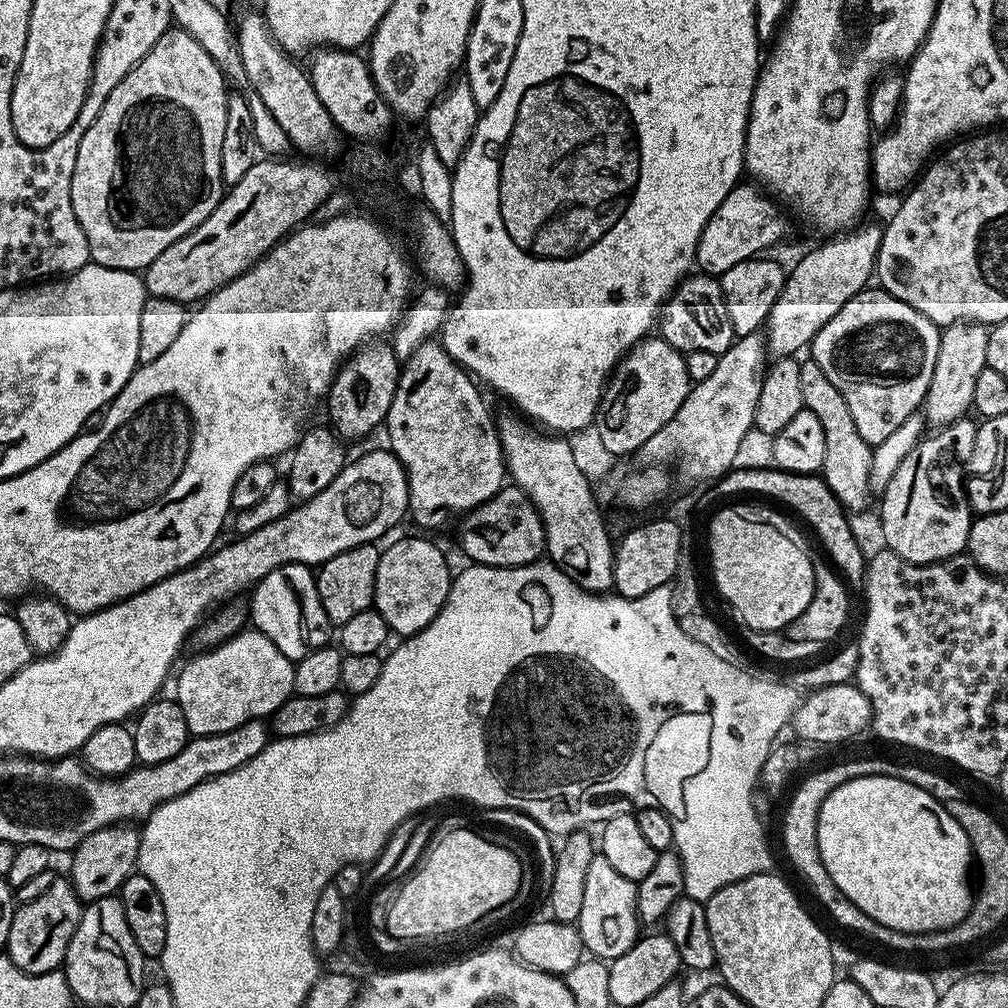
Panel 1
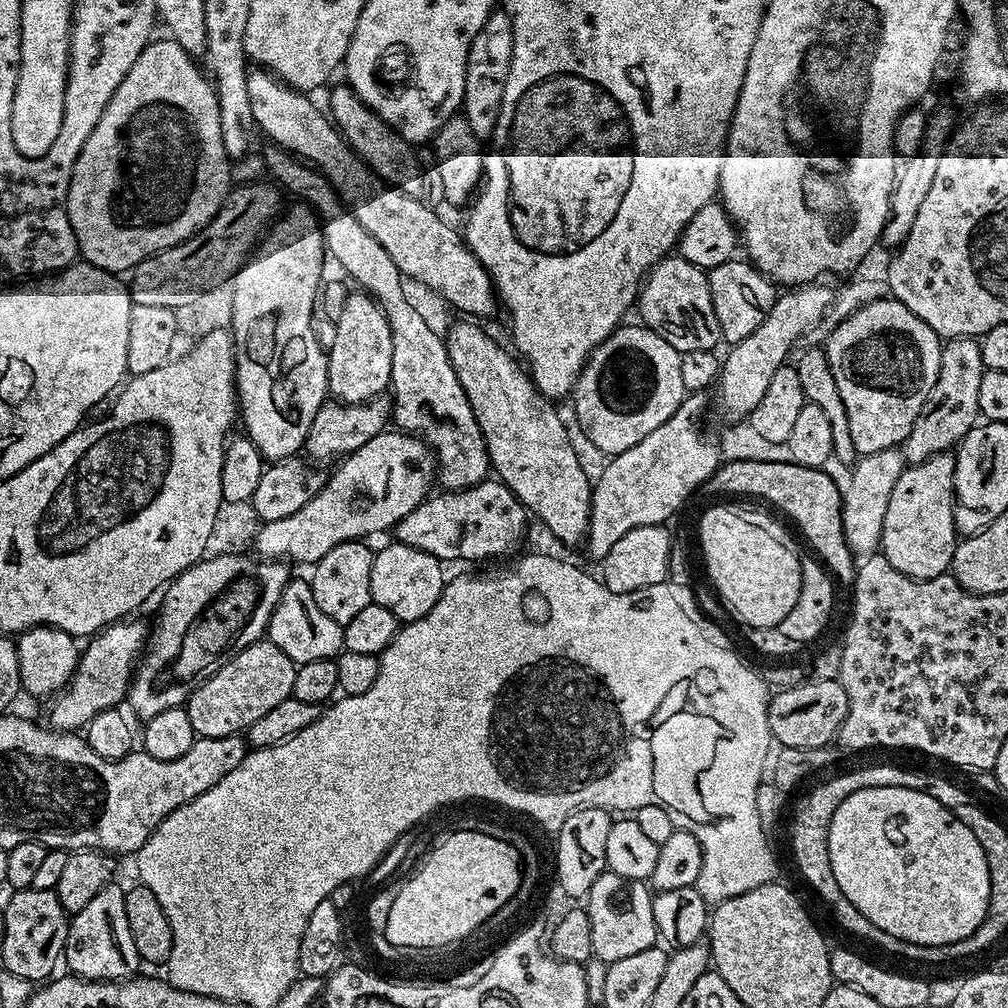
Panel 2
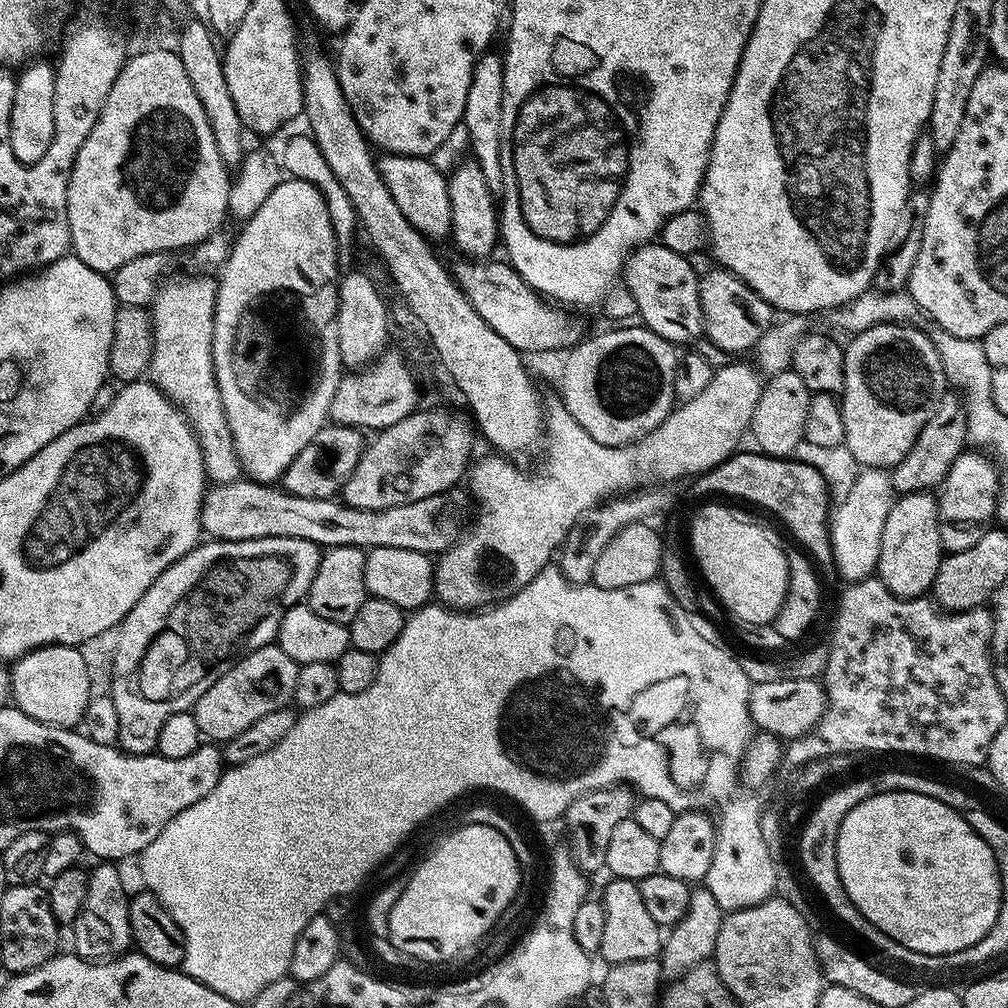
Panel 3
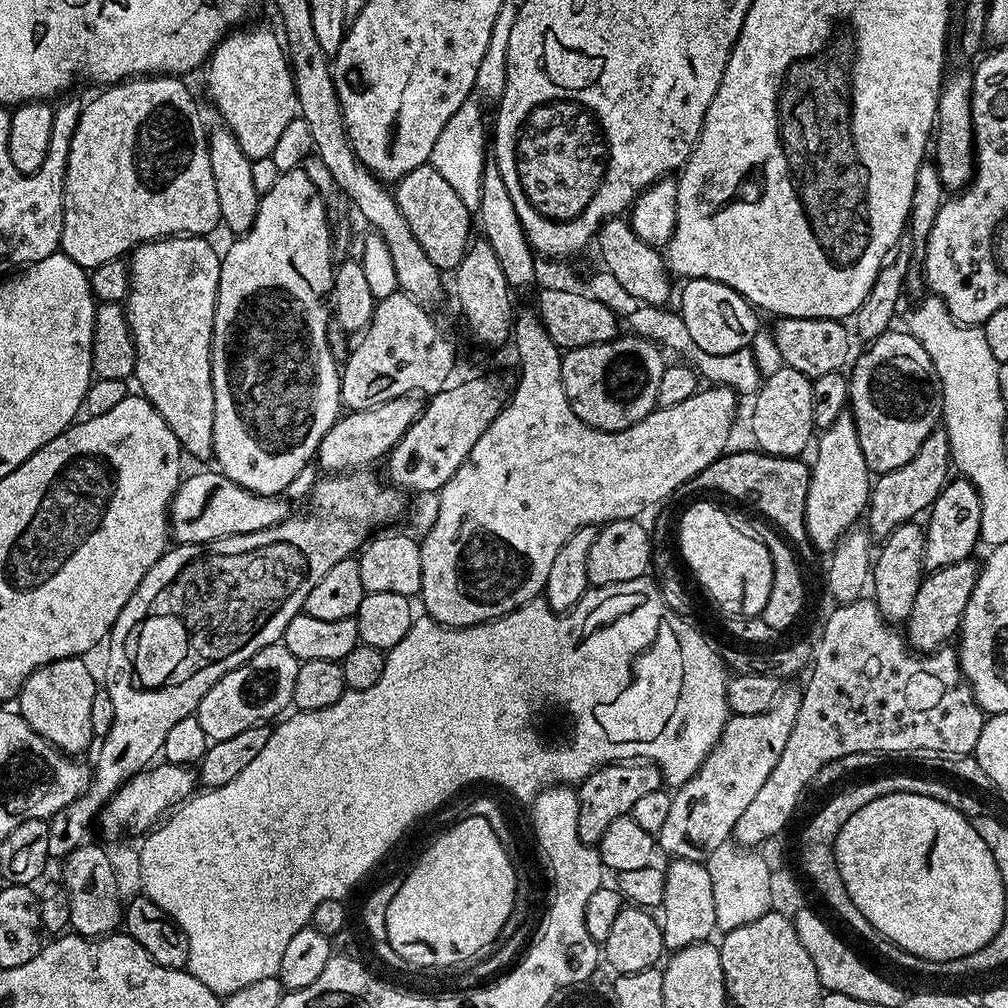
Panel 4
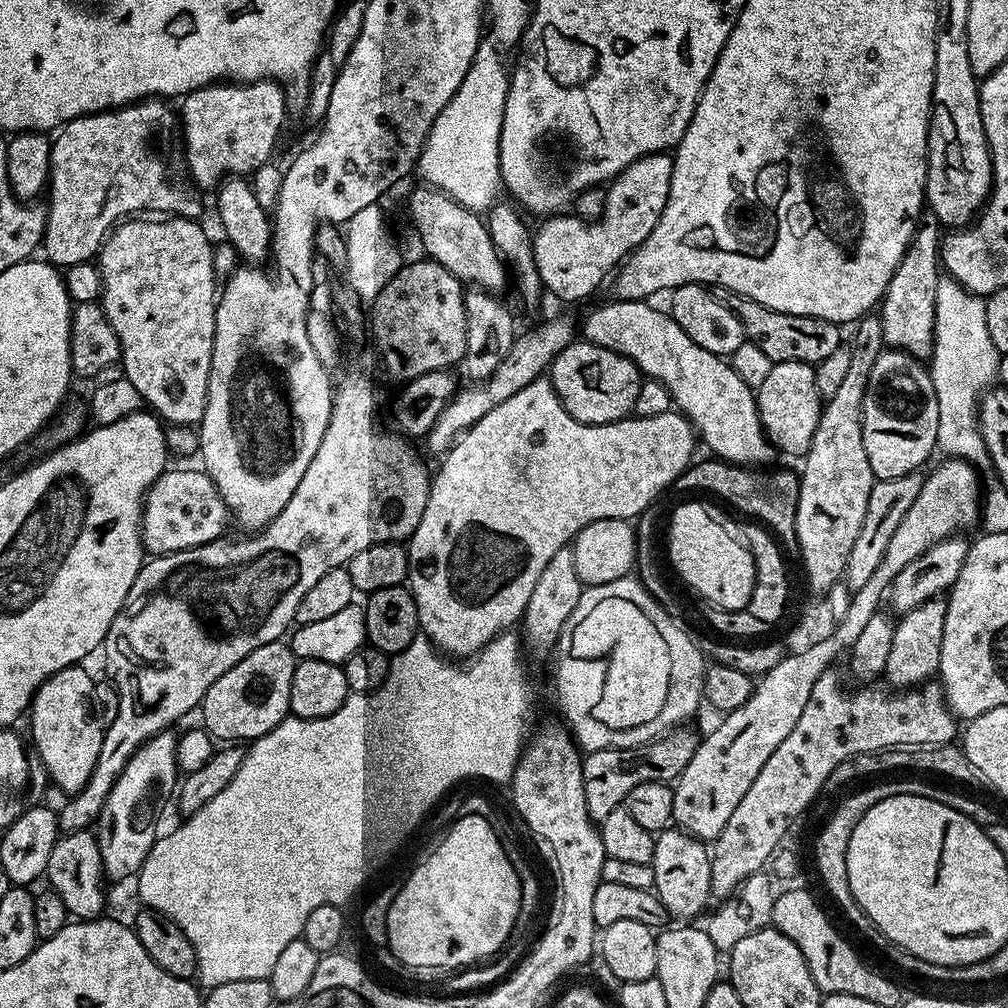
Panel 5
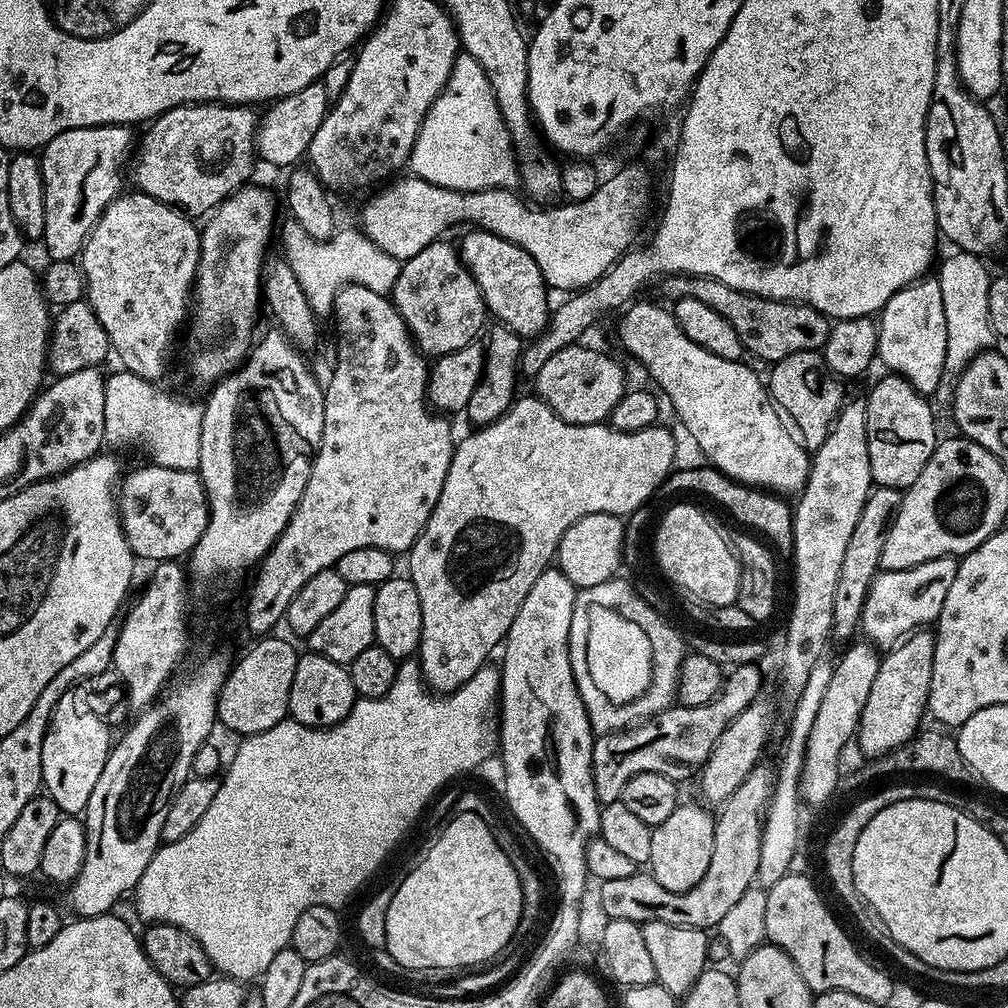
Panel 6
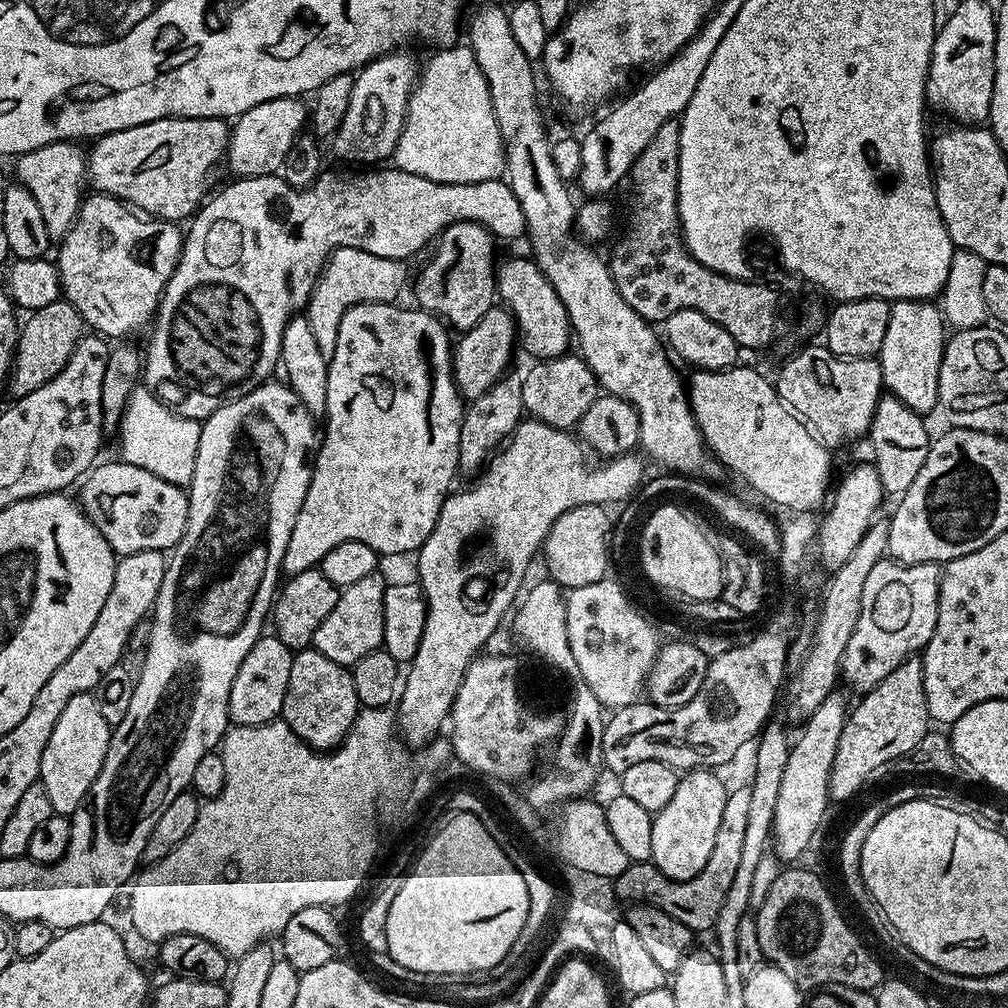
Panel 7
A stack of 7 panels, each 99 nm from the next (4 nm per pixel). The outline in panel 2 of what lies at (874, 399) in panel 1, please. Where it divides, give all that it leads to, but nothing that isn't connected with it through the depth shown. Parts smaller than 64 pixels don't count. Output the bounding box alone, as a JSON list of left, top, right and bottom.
[826,298,941,457]

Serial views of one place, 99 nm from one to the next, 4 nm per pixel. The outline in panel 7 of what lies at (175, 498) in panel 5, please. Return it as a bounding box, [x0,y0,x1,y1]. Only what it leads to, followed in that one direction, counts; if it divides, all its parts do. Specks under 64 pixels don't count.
[78,458,188,557]

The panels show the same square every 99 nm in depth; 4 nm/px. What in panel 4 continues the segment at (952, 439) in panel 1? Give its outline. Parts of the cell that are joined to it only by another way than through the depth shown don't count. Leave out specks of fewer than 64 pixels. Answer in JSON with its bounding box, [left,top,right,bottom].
[870,522,926,626]

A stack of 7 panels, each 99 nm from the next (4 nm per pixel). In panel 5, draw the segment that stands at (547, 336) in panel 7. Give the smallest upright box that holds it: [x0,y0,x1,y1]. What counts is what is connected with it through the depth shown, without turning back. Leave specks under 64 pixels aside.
[408,186,510,294]

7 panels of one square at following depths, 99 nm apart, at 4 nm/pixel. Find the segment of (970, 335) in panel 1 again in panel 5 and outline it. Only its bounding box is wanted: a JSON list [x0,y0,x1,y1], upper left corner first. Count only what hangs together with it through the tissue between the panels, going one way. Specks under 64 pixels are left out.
[843,471,925,593]

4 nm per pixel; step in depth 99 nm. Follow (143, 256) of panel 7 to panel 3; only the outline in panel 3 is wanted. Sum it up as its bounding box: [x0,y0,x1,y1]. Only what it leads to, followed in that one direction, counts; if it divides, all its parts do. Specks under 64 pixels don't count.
[148,274,242,485]

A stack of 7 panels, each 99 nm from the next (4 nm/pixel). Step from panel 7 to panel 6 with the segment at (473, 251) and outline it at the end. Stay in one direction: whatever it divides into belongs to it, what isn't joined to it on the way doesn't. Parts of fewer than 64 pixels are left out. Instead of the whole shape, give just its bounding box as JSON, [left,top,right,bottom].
[390,240,486,358]

